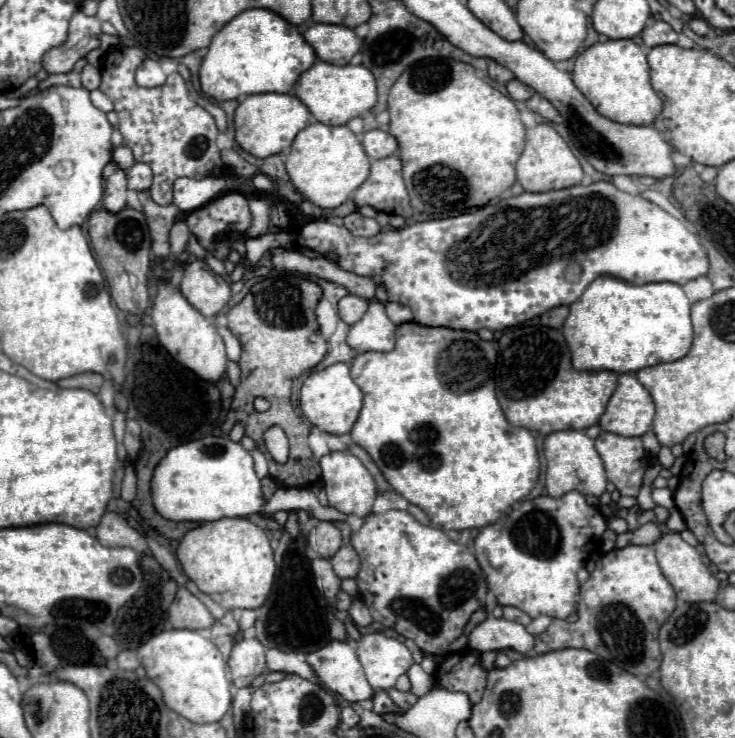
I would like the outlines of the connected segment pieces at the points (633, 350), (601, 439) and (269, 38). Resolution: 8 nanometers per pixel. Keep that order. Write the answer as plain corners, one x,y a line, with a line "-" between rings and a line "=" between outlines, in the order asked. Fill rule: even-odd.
598,277
582,297
570,305
570,315
562,327
564,339
572,353
572,365
578,371
614,371
614,373
636,373
644,367
652,367
664,361
682,359
692,345
692,323
690,323
690,301
682,287
676,283
646,283
630,285
614,277
=
602,431
594,443
604,461
608,481
612,481
622,495
636,497
642,485
642,465
646,471
646,451
642,441
638,437
620,437
=
248,9
236,15
212,37
208,53
200,63
198,79
202,93
214,101
242,99
246,95
258,95
258,93
290,93
300,73
304,73
314,63
314,59
316,59
314,49
304,41
298,27
290,25
280,15
268,9

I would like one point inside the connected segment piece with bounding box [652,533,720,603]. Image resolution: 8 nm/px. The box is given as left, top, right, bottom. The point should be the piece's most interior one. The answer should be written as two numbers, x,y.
680,563

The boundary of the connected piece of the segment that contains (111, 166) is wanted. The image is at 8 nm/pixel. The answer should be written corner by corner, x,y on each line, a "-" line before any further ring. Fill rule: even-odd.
110,161
102,171
102,179
104,207
112,213
118,213
126,205
126,173
116,161

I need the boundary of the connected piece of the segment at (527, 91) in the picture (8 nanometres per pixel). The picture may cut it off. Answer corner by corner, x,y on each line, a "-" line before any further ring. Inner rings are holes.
518,79
508,81
508,83
506,83
506,91
510,93
510,97
512,97
514,101
528,101
528,97
532,97
532,93
534,93
532,87
520,83

